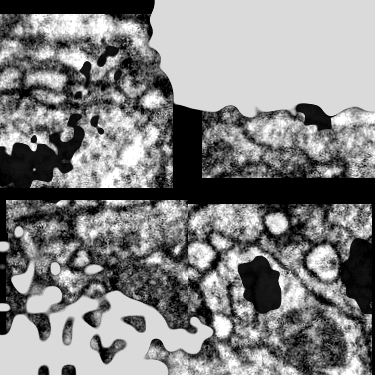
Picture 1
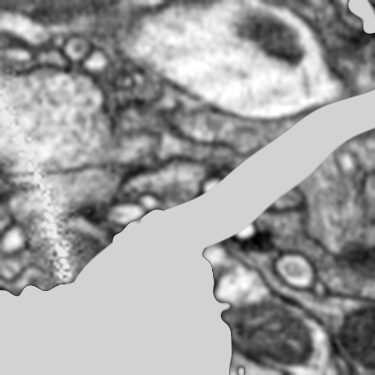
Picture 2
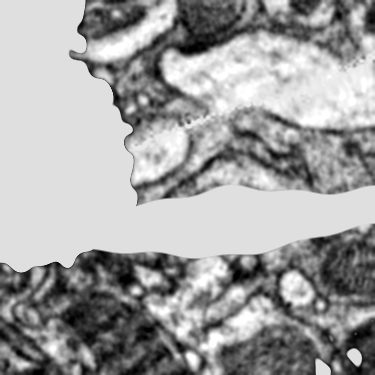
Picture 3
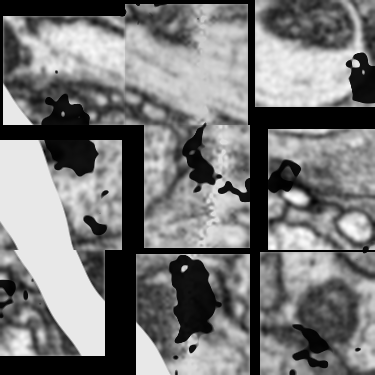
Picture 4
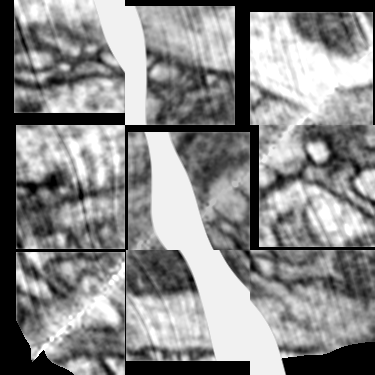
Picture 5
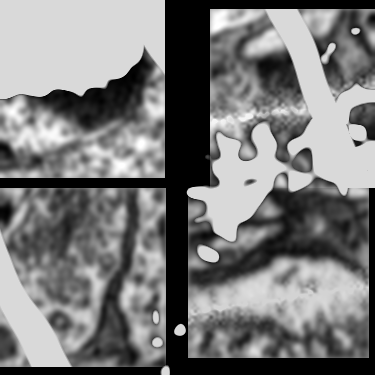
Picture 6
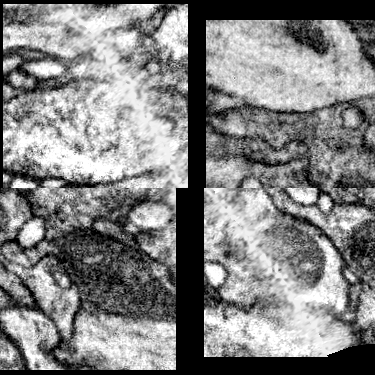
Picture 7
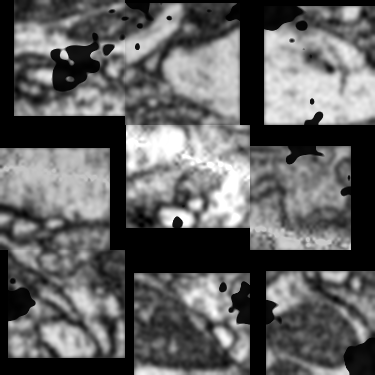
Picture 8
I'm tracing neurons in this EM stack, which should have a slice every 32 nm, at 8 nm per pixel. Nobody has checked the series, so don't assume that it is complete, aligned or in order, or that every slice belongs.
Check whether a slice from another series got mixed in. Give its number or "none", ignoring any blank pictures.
6

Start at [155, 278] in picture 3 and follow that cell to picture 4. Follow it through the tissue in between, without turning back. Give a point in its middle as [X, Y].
[231, 235]

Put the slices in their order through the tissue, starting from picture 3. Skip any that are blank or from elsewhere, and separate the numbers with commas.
3, 8, 7, 2, 1, 5, 4

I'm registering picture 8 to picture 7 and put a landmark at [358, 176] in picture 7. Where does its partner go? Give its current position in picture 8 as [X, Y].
[328, 215]

